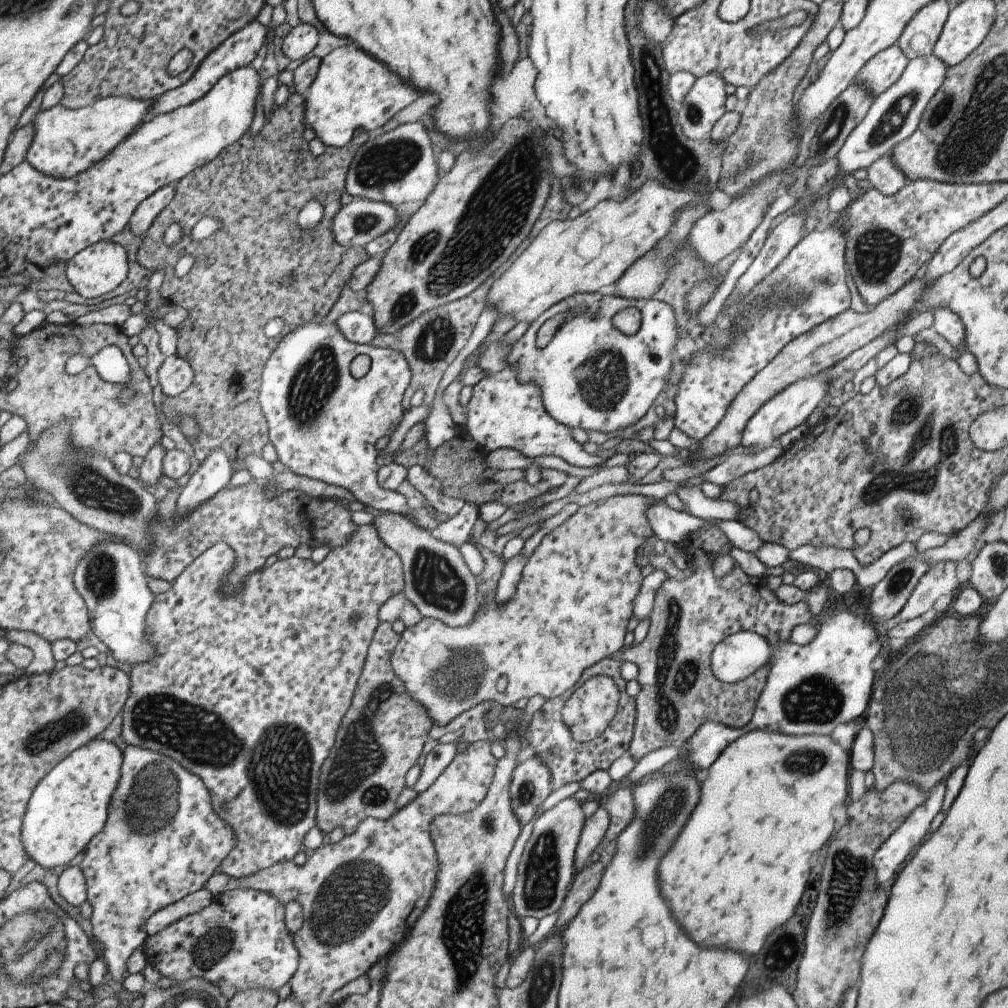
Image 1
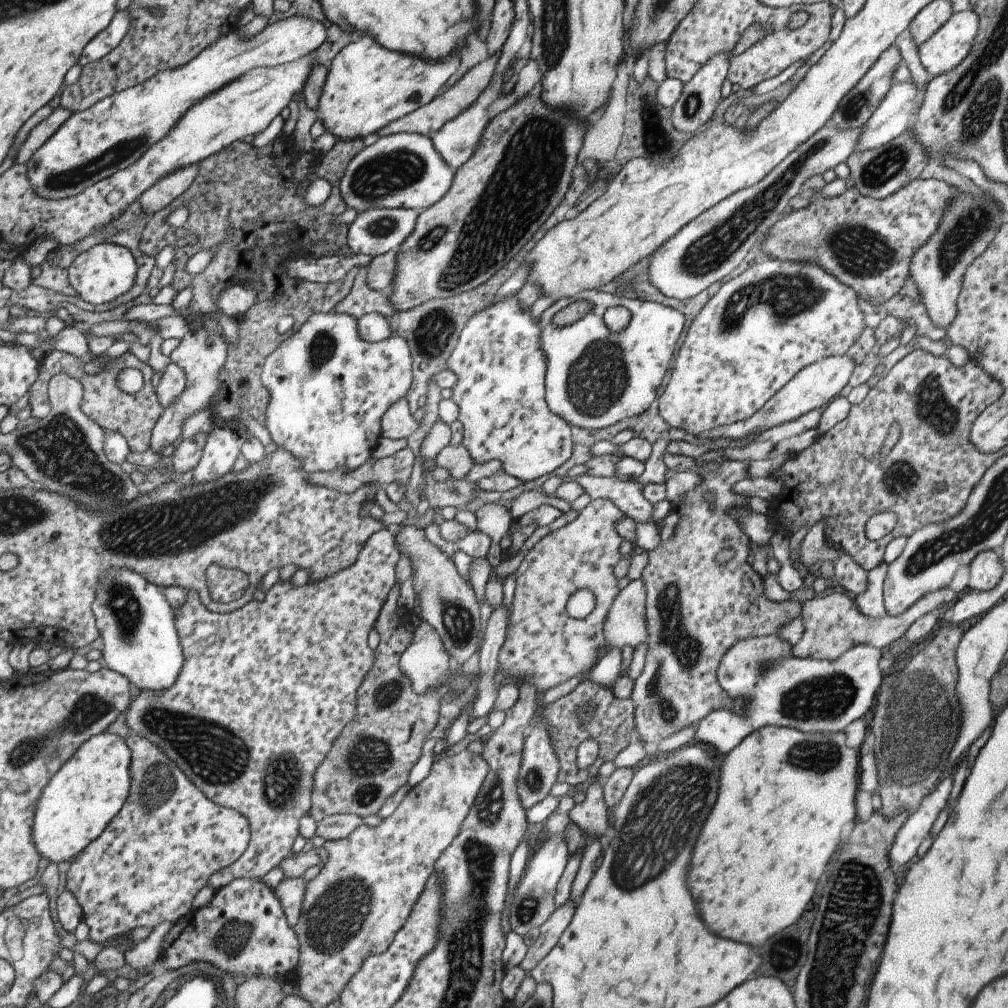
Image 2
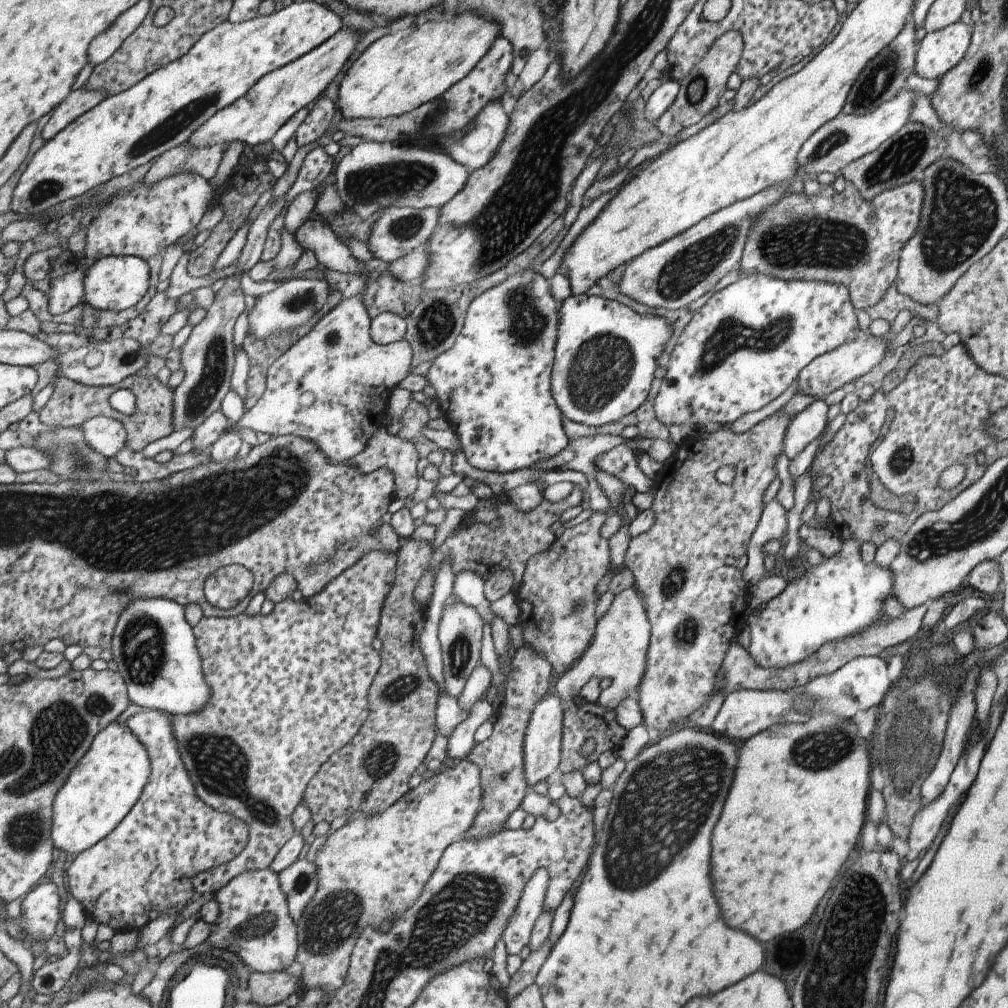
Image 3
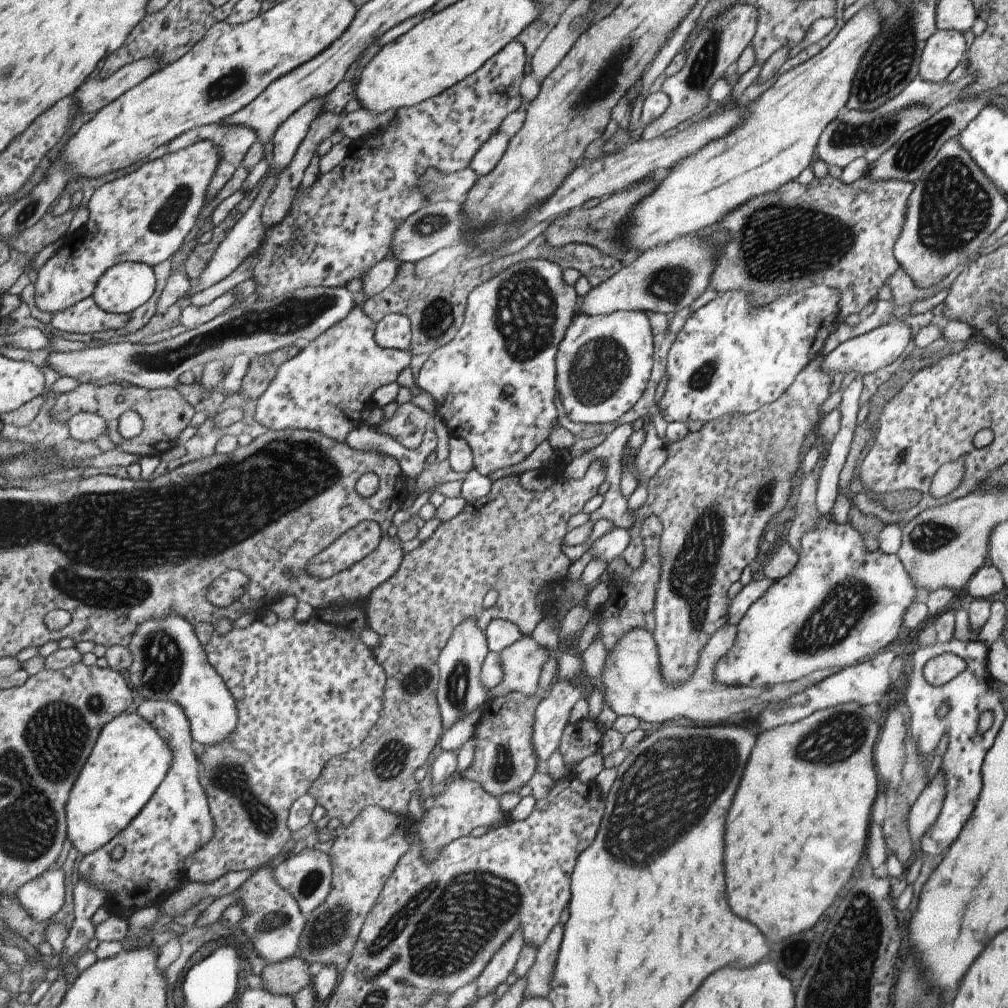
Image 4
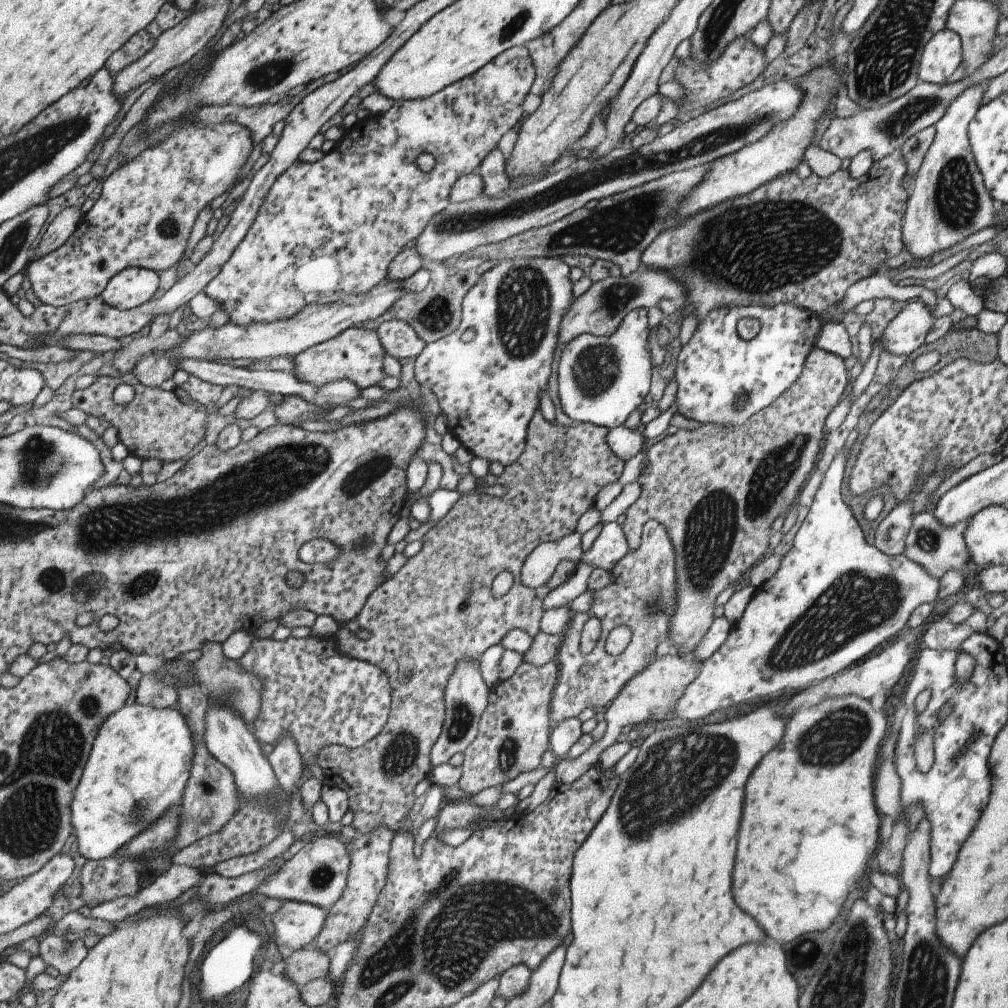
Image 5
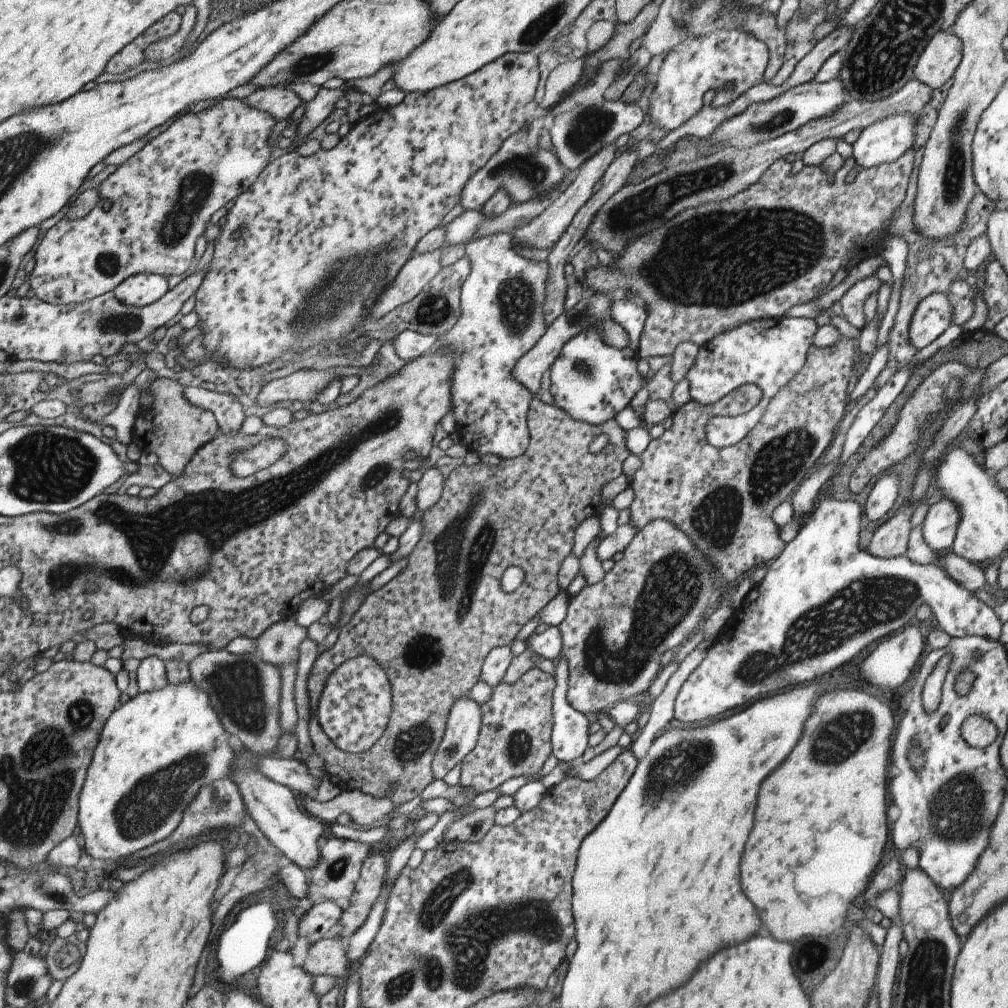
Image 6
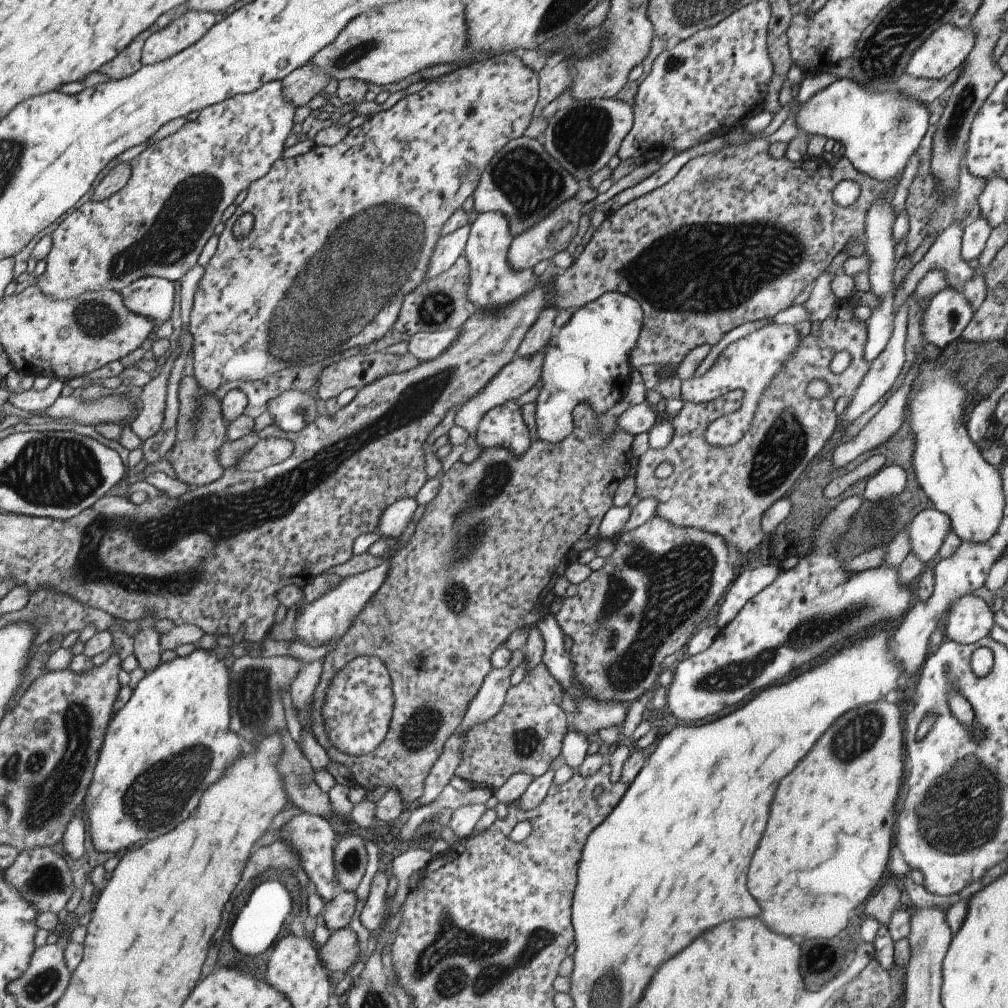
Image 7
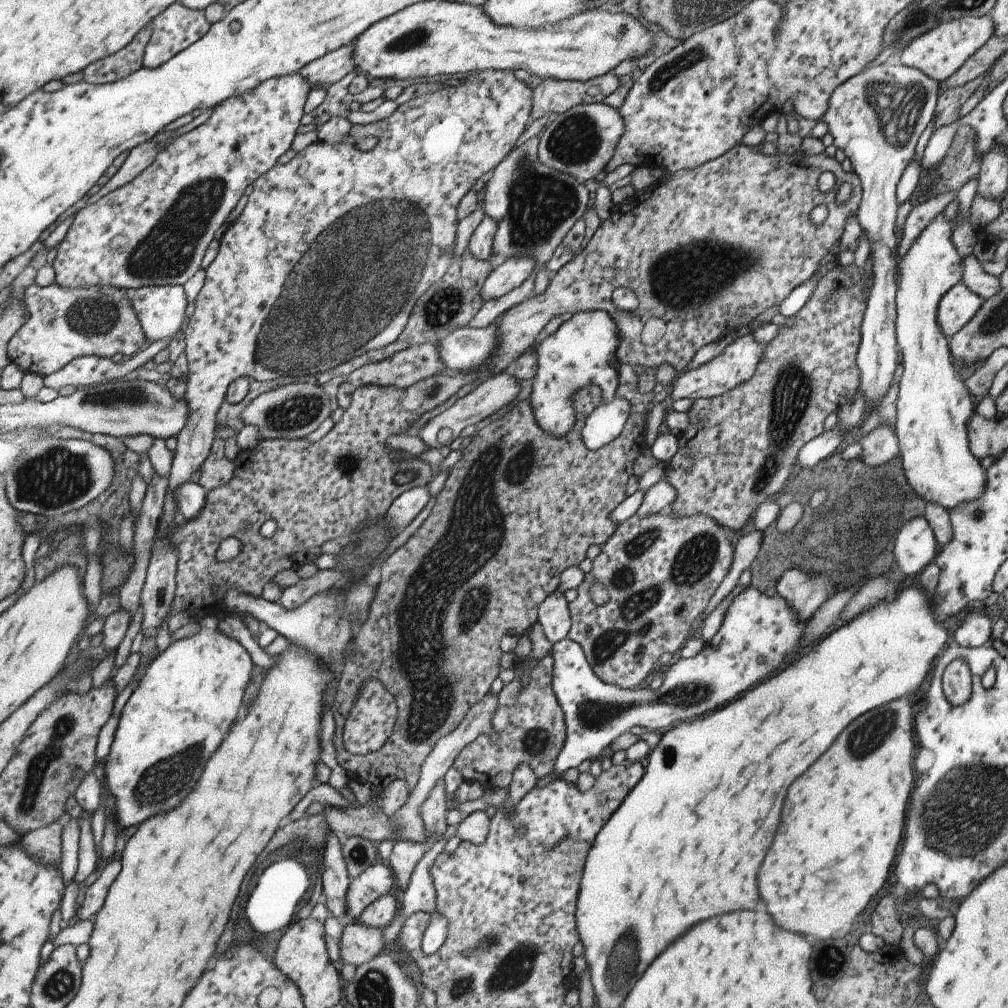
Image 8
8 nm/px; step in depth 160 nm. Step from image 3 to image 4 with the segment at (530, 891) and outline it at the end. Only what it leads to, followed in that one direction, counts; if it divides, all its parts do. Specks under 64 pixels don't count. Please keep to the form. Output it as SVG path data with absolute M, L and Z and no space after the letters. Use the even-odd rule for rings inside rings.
M513 931L509 938L491 955L485 968L476 978L477 999L486 992L495 990L514 970L514 966L524 945L521 931Z

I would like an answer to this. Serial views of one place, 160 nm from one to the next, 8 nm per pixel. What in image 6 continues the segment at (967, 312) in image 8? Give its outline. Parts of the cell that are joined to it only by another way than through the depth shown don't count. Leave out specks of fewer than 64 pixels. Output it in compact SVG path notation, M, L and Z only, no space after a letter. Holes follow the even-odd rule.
M932 293L924 297L909 322L909 344L920 350L935 341L951 325L951 312L953 305L945 294Z

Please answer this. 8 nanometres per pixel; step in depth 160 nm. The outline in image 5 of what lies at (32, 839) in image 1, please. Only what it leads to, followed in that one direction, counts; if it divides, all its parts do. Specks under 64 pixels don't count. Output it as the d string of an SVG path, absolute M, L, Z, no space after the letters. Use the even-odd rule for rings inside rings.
M136 701L115 712L106 724L103 724L74 802L71 803L74 834L85 858L99 860L115 856L116 852L121 851L135 836L157 823L171 807L178 806L184 800L195 766L197 739L190 717L178 706L155 708L154 705L147 706Z

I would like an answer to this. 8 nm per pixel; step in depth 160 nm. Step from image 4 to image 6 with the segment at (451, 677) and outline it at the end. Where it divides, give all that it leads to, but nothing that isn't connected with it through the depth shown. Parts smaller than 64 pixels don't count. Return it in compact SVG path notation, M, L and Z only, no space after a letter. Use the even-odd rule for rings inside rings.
M461 696L458 702L449 708L445 734L430 765L435 780L449 779L450 774L458 769L458 765L475 747L480 728L479 708L468 696Z

